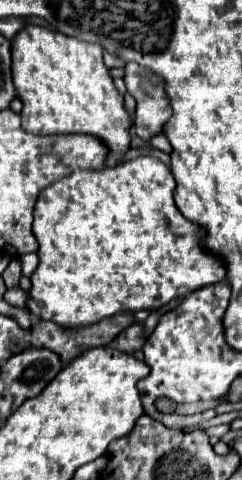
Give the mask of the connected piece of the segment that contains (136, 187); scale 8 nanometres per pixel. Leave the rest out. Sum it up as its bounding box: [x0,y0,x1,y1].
[27,157,225,327]

